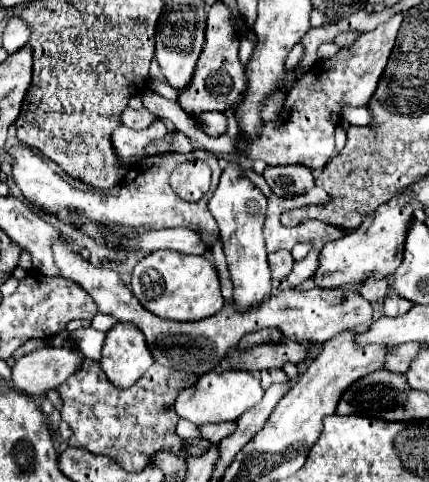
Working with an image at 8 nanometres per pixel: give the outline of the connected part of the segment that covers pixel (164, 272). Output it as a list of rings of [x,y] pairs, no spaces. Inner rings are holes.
[[[153,251],[143,257],[133,269],[131,291],[149,313],[169,321],[201,321],[219,313],[225,305],[211,259],[179,251]]]

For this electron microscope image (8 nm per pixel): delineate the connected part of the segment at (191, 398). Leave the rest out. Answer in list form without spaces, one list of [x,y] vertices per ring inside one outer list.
[[[211,371],[199,377],[197,385],[187,387],[179,393],[175,409],[179,417],[189,419],[195,425],[237,421],[247,409],[255,407],[263,399],[263,387],[257,375],[247,371]]]

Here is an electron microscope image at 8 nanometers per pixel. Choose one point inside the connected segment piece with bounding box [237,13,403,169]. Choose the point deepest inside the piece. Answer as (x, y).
(303, 132)

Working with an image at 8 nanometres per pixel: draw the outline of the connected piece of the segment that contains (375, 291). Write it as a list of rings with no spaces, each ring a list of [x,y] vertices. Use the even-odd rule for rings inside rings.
[[[369,277],[367,281],[363,281],[359,285],[359,293],[369,303],[375,303],[375,301],[385,299],[387,297],[387,289],[389,289],[389,279],[373,279],[373,277]]]

